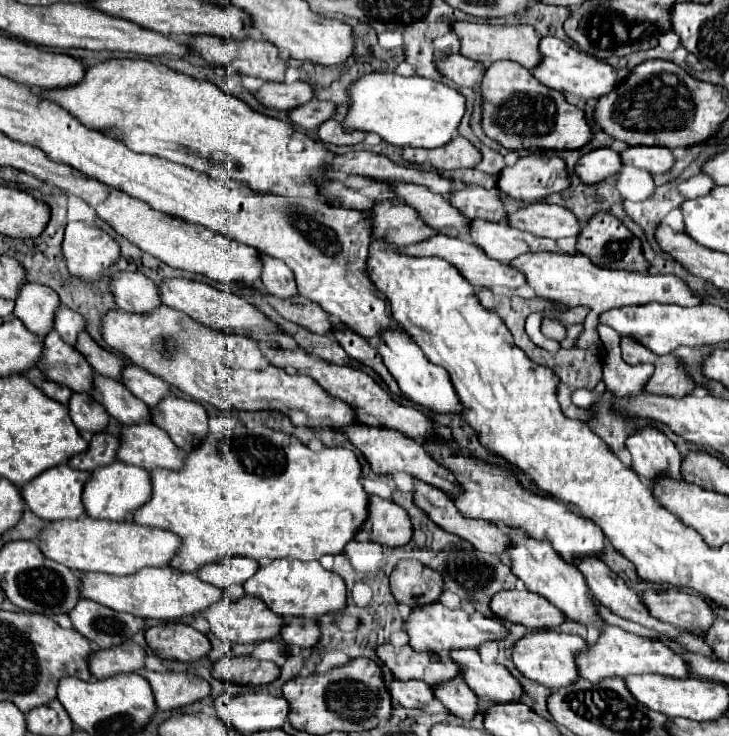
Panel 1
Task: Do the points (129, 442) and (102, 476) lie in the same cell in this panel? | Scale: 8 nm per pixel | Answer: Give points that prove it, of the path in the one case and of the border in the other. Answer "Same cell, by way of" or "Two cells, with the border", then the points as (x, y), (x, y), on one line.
Two cells, with the border (116, 460), (122, 460), (124, 463), (128, 463), (128, 465), (136, 465), (136, 467), (142, 467), (142, 469), (145, 469), (146, 471), (150, 472)

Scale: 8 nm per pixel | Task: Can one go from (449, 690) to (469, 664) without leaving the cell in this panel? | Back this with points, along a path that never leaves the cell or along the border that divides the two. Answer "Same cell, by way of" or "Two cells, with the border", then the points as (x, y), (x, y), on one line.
Two cells, with the border (461, 676), (462, 679), (464, 679), (465, 684), (468, 685), (468, 687), (472, 689), (472, 691), (477, 695), (477, 698)

